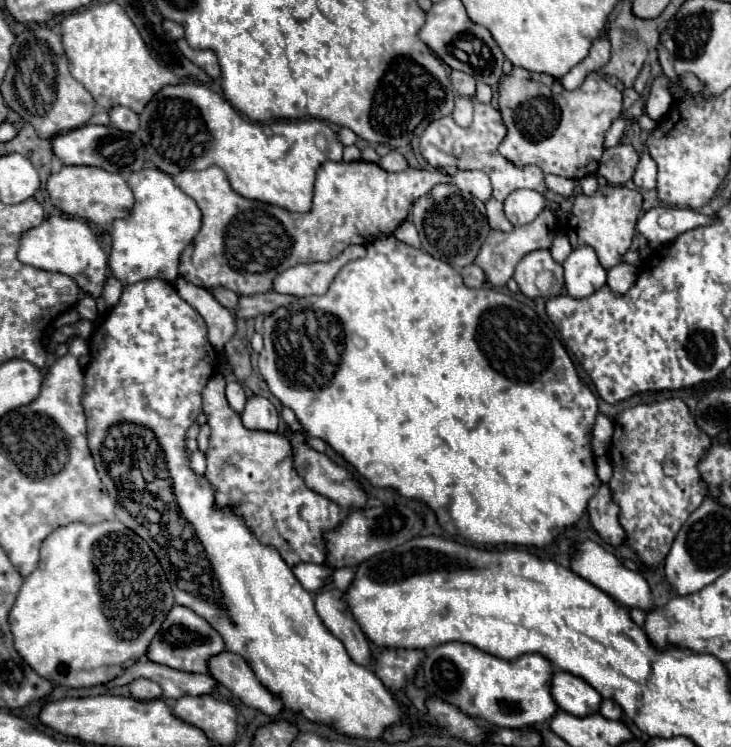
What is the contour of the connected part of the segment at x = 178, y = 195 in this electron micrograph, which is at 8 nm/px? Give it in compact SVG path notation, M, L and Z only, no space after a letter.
M157 168L133 172L127 182L135 194L135 204L125 218L113 220L111 224L111 272L123 286L145 278L165 278L167 282L175 282L179 276L179 256L201 228L201 212L193 198L175 186L169 174Z

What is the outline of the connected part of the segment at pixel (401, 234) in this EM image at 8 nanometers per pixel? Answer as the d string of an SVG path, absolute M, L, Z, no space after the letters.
M404 221L394 232L395 237L410 246L421 248L419 234L415 226L409 222Z

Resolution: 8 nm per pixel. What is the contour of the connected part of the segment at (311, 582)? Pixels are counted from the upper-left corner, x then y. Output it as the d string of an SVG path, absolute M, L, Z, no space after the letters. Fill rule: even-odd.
M297 564L293 566L293 574L295 578L301 582L301 586L307 590L307 592L317 592L319 588L323 588L325 584L331 582L331 574L333 574L333 568L331 566L325 566L325 564Z

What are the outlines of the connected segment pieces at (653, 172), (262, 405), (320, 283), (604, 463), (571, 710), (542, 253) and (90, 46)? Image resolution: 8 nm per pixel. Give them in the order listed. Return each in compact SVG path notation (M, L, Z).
M647 152L639 154L639 164L637 164L633 182L641 190L651 190L657 186L657 164Z
M253 396L245 404L245 410L241 412L241 420L243 420L243 426L249 430L277 432L279 412L267 398Z
M349 246L341 254L341 258L335 258L331 262L315 262L315 264L299 264L285 272L281 272L273 280L273 292L289 294L295 298L305 298L313 294L325 294L341 266L345 266L351 260L363 258L365 248L363 246Z
M601 456L601 458L595 460L595 470L597 470L597 478L599 478L603 484L607 484L607 482L611 480L613 470L611 470L611 464L609 464L609 458L607 458L607 456Z
M569 672L553 674L553 698L563 712L579 718L597 714L603 700L601 694L593 690L585 680Z
M535 250L517 264L513 278L525 296L553 298L563 288L563 266L551 258L549 250Z
M117 2L95 4L83 12L65 16L61 22L61 38L71 76L81 82L105 110L109 110L109 106L127 106L139 114L161 86L179 82L171 70L159 66L147 52L139 30Z

